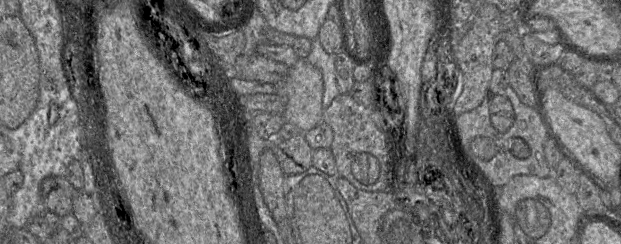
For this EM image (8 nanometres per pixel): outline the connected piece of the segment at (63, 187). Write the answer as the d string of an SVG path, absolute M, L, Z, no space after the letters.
M49 176L42 180L40 193L46 206L59 217L72 213L75 188L64 176Z

